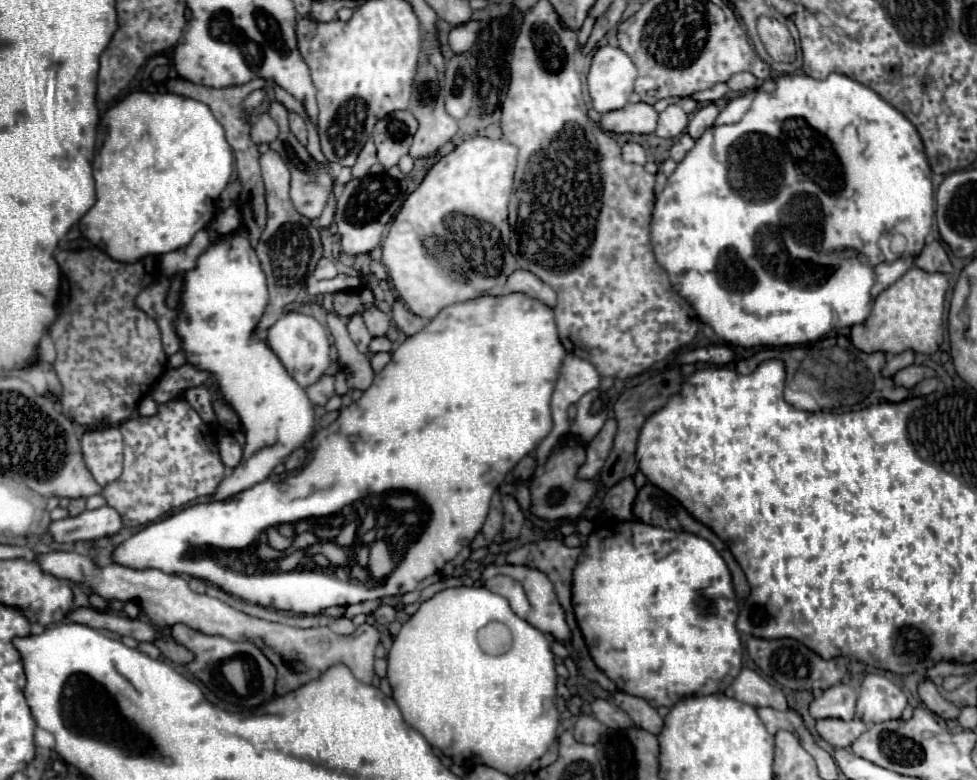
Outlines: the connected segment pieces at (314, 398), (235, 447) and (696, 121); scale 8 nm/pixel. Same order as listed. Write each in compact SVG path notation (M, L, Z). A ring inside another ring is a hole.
M322 376L316 384L312 384L312 386L306 388L306 394L308 394L308 398L310 398L312 404L324 406L326 400L330 396L334 396L334 378L332 376Z
M222 436L218 442L218 452L226 468L234 468L242 462L242 446L234 440L234 436Z
M712 102L706 104L706 106L702 106L702 108L698 108L698 110L692 114L686 132L688 132L694 140L700 138L706 128L712 128L712 126L714 126L714 120L716 120L718 112L720 112L720 110L718 110Z

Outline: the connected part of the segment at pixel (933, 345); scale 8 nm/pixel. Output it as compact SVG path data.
M910 268L898 282L886 288L876 300L872 314L864 324L852 328L852 344L862 352L900 354L914 350L916 354L934 354L942 344L942 312L948 280L944 274L928 274L920 268Z

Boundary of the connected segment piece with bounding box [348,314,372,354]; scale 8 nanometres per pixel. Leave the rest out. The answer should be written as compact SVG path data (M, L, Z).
M358 314L358 316L350 316L348 318L348 332L350 332L350 338L356 342L356 346L358 346L358 350L360 352L368 352L368 344L370 344L370 340L372 340L372 336L370 336L370 332L366 330L366 326L362 324L362 316Z

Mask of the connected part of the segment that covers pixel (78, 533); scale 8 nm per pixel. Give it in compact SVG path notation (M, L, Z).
M102 506L96 510L84 510L78 516L56 520L50 524L50 532L54 540L60 544L114 536L122 528L124 528L124 520L110 506Z

